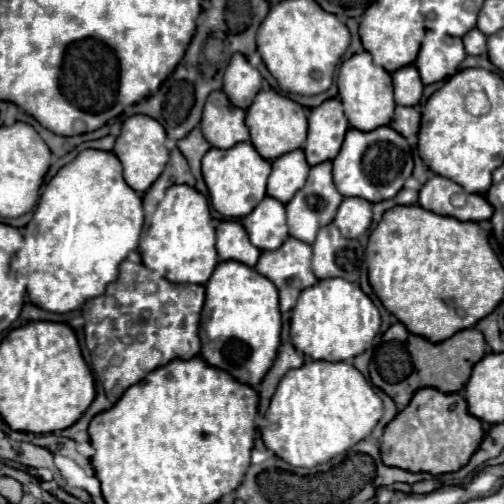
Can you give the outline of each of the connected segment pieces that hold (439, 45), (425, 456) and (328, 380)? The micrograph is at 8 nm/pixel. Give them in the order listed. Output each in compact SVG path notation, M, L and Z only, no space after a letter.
M429 30L421 44L415 66L423 78L423 84L433 84L451 78L451 74L457 72L465 56L467 52L461 38L455 38L453 44L447 44L443 36Z
M421 388L413 400L401 410L381 436L381 458L387 466L397 466L409 472L445 474L465 466L471 454L483 440L483 424L469 414L463 394L445 394L437 388Z
M307 360L301 368L289 370L279 382L265 414L269 426L261 430L261 436L265 446L287 464L311 468L367 438L381 416L381 398L353 364Z

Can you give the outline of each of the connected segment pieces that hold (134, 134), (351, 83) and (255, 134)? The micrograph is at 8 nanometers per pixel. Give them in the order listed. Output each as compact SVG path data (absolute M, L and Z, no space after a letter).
M143 114L129 116L121 126L121 134L117 136L113 154L123 164L125 182L135 192L143 194L159 178L159 174L163 172L163 168L165 168L165 164L169 160L169 150L165 148L165 130L163 130L163 126L151 116L143 116Z
M369 52L353 54L349 60L345 60L341 64L339 76L337 76L337 86L339 86L339 96L343 102L345 116L353 128L367 132L367 130L375 130L379 126L387 126L391 122L391 114L395 110L391 74L387 70L383 70L381 66L377 66Z
M261 90L255 96L255 102L247 110L247 128L251 132L251 144L259 150L259 154L267 160L275 160L285 152L297 150L303 146L307 136L307 112L301 104L293 102L287 96L281 96L275 90Z

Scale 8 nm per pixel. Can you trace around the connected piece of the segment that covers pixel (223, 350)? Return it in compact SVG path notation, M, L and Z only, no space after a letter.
M219 262L205 284L207 296L201 314L201 358L229 372L235 380L257 386L271 368L281 340L281 312L273 282L241 262Z

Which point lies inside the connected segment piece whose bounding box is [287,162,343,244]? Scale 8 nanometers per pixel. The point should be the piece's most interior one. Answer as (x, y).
(314, 205)

